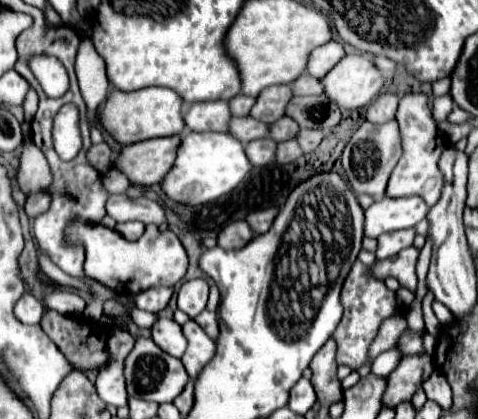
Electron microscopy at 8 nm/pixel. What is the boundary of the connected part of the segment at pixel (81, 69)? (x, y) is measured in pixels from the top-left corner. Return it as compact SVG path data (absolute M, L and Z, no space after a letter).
M87 37L81 39L81 47L77 51L75 73L77 73L79 89L81 89L81 95L87 103L89 115L93 117L97 107L107 99L109 79L105 75L103 59L99 57L99 53L95 51L93 43Z

